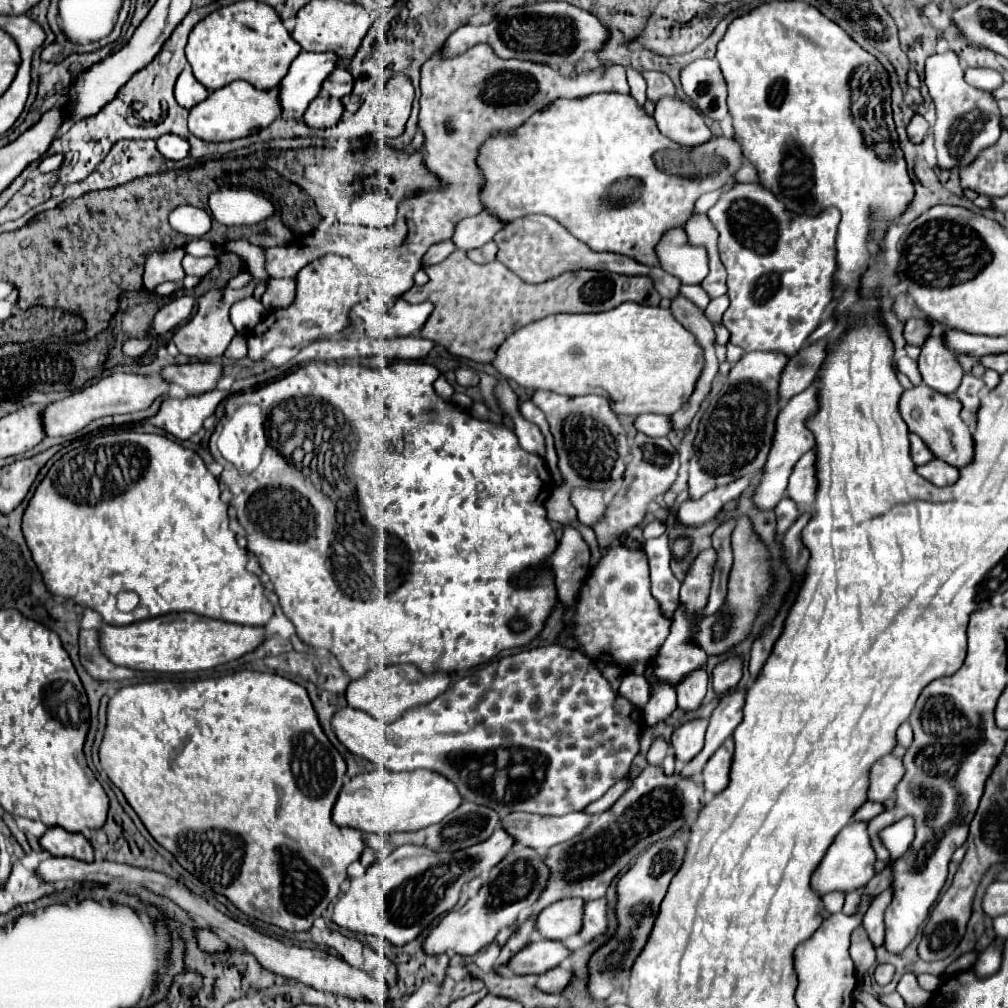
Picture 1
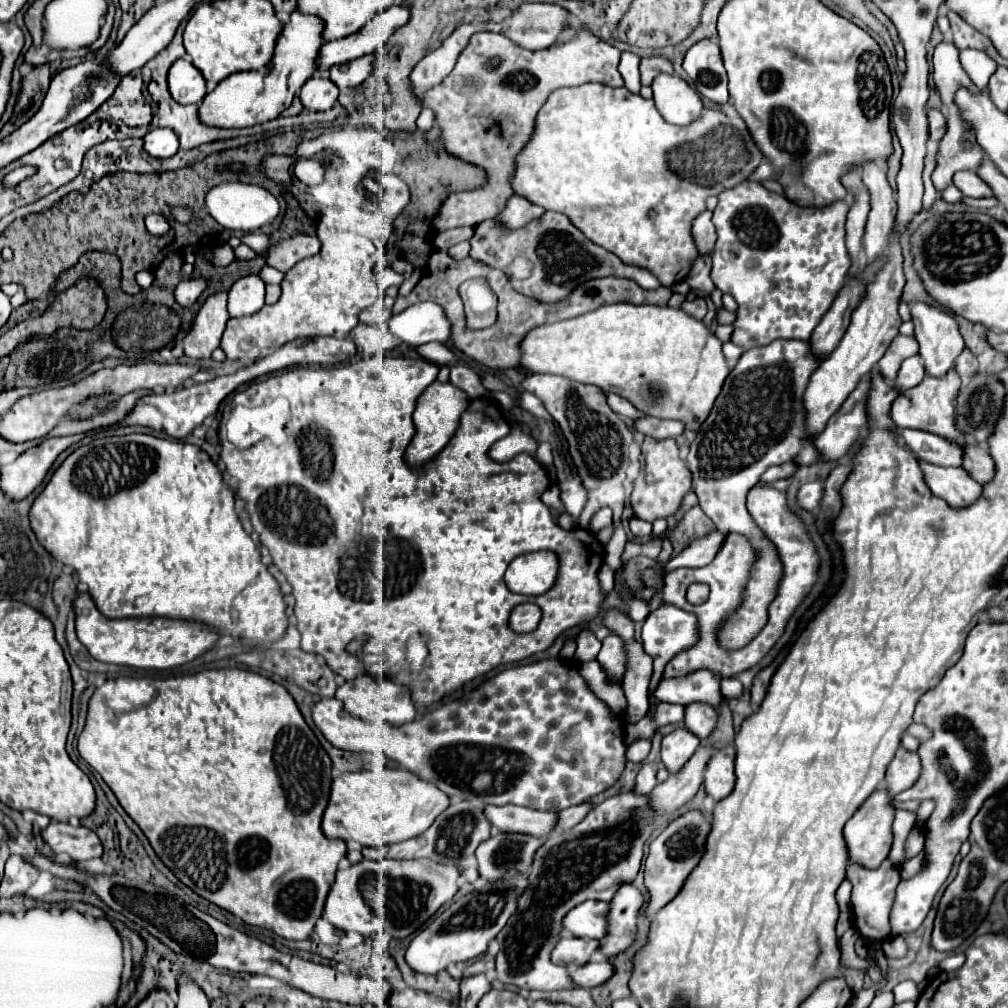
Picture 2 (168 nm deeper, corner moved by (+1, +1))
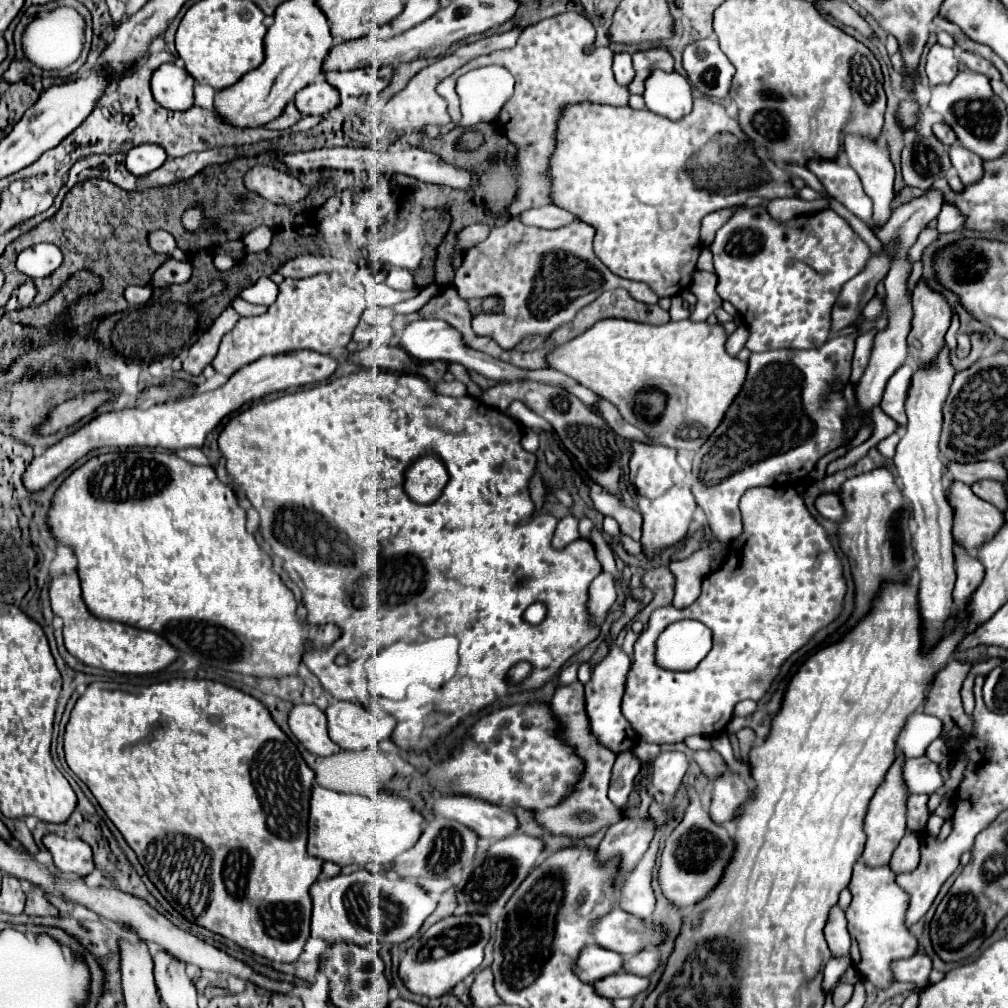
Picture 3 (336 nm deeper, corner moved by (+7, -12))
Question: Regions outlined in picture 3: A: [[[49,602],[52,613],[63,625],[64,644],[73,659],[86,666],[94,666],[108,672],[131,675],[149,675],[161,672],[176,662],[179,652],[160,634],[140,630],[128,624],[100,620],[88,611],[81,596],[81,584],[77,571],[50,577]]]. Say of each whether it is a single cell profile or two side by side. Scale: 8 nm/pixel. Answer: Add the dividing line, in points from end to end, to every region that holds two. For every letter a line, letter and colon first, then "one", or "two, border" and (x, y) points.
A: one

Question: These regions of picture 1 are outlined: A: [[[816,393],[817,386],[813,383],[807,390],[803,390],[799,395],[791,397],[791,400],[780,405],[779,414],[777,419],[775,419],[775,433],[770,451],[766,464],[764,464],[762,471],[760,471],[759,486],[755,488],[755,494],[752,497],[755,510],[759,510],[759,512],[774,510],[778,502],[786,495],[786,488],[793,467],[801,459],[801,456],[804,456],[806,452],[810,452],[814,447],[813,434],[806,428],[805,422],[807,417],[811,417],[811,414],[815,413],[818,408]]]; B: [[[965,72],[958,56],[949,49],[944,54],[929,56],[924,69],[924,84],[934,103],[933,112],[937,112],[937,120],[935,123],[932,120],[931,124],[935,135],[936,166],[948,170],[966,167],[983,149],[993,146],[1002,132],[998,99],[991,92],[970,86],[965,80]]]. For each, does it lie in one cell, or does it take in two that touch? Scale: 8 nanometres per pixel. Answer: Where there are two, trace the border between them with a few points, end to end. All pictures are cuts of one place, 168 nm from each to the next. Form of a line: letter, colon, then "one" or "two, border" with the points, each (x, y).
A: one
B: one

